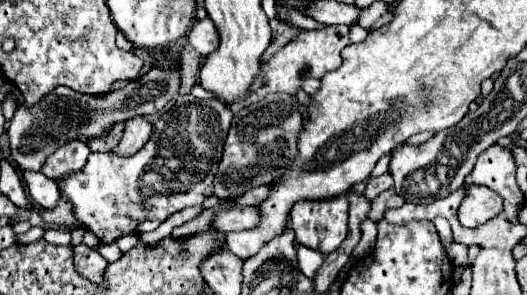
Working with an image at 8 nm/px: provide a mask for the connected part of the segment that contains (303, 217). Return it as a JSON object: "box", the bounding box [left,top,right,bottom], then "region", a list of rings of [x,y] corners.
{"box":[290,194,348,254],"region":[[[342,194],[324,200],[300,200],[290,210],[290,226],[296,234],[298,244],[320,248],[320,252],[330,254],[342,244],[348,234],[348,200]]]}

